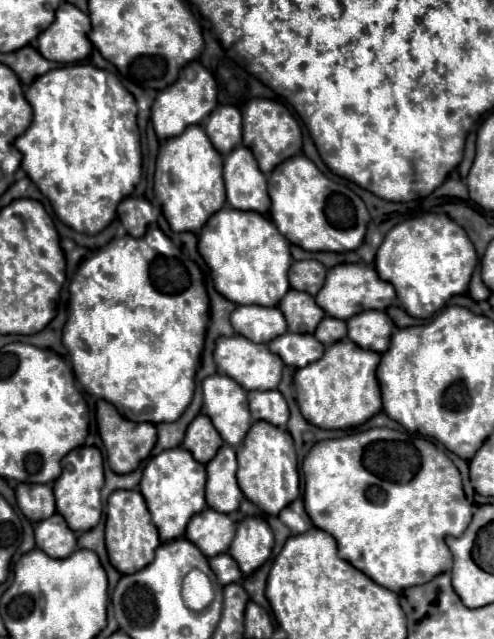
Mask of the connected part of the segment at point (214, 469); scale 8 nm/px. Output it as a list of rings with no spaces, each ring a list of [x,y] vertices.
[[[221,446],[217,456],[207,464],[207,506],[231,514],[239,510],[245,496],[237,486],[237,460],[233,446]]]

